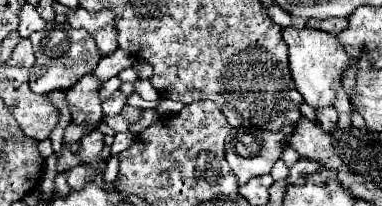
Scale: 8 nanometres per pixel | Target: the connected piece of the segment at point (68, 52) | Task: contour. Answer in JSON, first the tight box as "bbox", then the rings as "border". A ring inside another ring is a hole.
{"bbox":[30,23,102,93],"border":[[[46,23],[46,29],[32,33],[30,41],[36,55],[36,65],[30,79],[34,93],[50,93],[56,89],[72,87],[80,79],[80,75],[94,71],[102,57],[96,49],[96,41],[84,29],[74,29],[68,23]]]}

